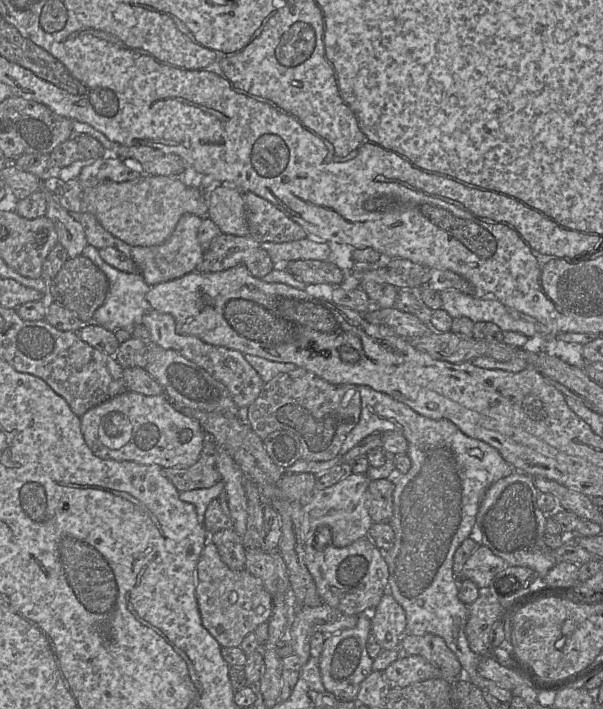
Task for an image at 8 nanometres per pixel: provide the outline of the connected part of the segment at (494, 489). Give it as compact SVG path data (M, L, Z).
M514 471L489 487L481 501L475 524L480 527L483 546L509 566L529 567L543 578L558 562L545 543L548 516L537 506L539 494L533 477Z

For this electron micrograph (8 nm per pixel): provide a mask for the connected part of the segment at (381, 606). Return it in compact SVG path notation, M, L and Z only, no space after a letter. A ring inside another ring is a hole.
M386 592L371 613L371 634L382 650L398 649L406 624L404 609Z

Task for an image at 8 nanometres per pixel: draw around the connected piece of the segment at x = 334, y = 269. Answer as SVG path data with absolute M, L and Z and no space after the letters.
M296 260L286 264L285 270L306 285L336 287L344 280L345 273L330 261Z

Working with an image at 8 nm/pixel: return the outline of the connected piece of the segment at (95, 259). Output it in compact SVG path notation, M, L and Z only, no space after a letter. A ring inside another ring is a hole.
M87 244L82 255L90 259L106 275L109 290L105 302L94 312L89 324L96 324L107 330L115 331L117 329L131 330L137 325L142 324L143 316L153 310L150 303L146 300L146 293L150 286L145 282L140 273L128 273L118 270L106 263L99 254L99 250L92 245Z

